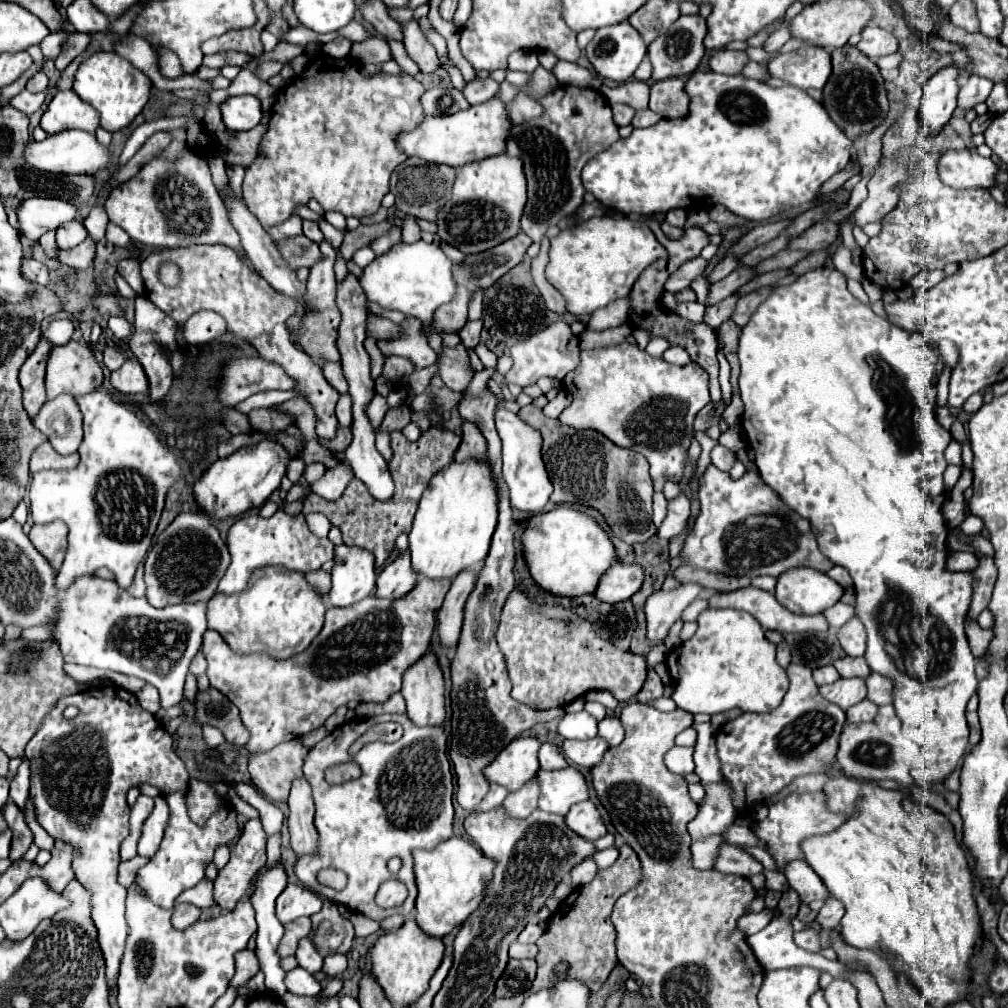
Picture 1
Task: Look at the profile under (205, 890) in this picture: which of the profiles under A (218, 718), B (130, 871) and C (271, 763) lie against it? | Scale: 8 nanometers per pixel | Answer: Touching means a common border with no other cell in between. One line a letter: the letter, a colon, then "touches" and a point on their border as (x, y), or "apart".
A: apart
B: apart
C: apart

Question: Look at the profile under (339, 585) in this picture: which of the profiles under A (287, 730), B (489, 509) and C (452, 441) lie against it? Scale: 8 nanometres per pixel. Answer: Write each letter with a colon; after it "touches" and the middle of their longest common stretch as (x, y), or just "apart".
A: touches (351, 604)
B: apart
C: touches (365, 549)

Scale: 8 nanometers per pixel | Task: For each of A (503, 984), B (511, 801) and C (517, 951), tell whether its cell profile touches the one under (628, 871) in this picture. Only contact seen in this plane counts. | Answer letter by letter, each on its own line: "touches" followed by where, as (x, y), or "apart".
A: touches (535, 976)
B: apart
C: touches (538, 950)

